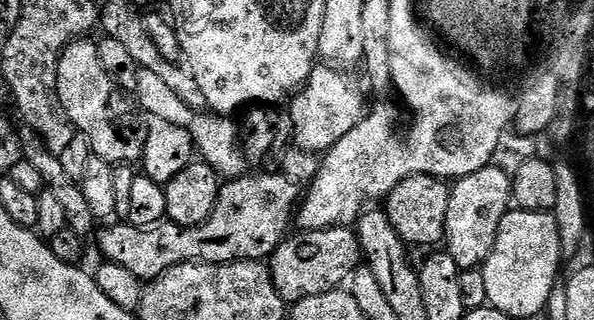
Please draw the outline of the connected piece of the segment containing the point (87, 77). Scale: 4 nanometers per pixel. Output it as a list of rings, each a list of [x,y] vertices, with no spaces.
[[[80,40],[67,45],[59,61],[57,88],[69,120],[73,120],[78,133],[88,138],[94,157],[112,164],[142,163],[147,127],[125,99],[115,98],[117,87],[109,72],[105,72],[105,64],[101,64],[98,41]]]

